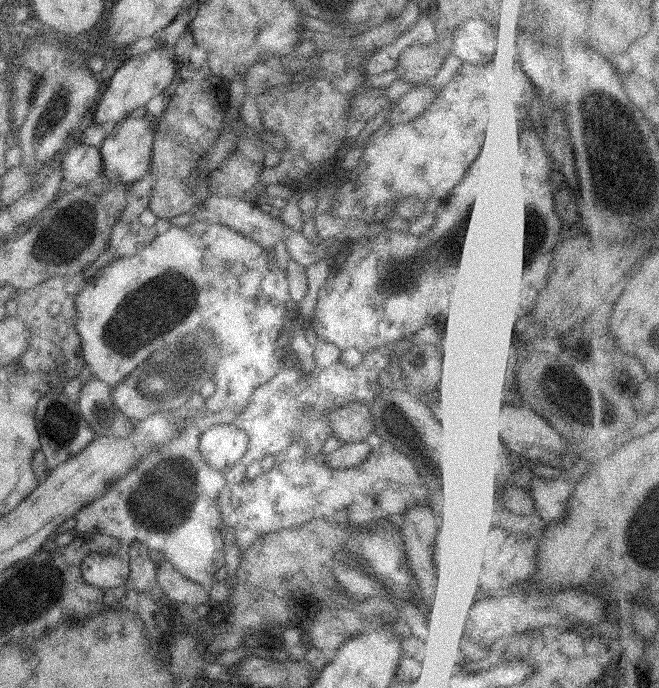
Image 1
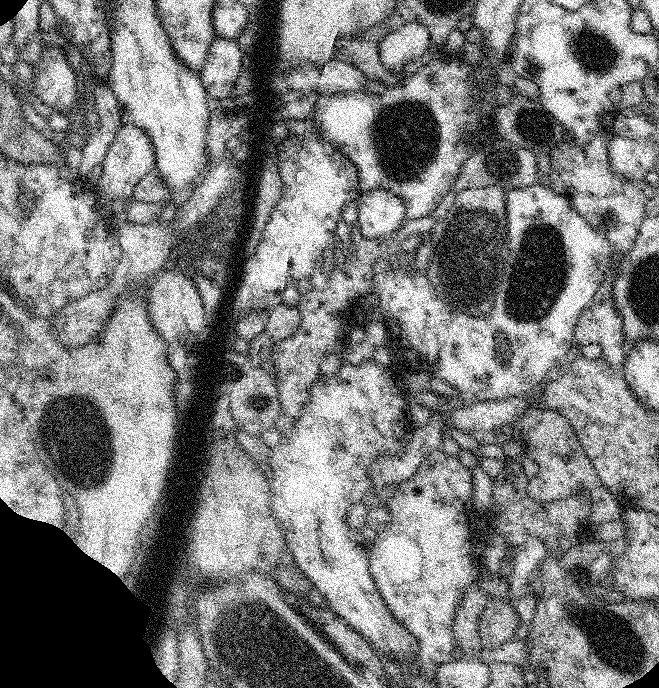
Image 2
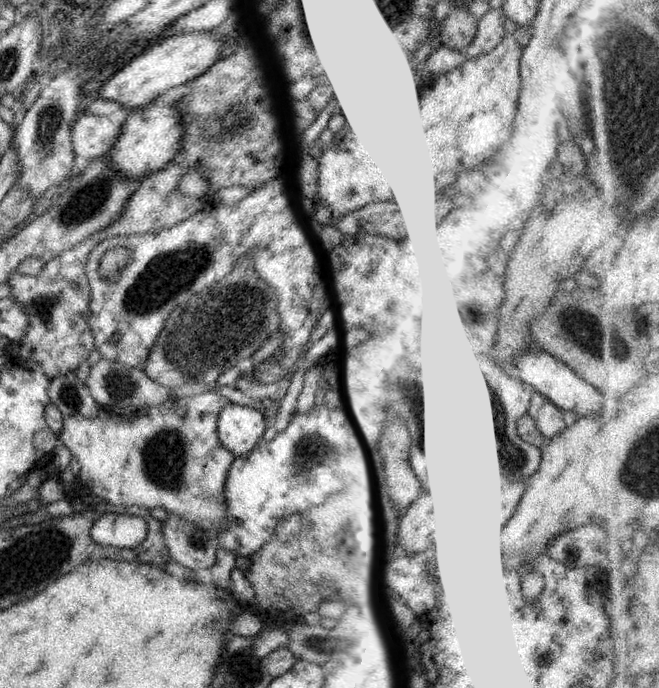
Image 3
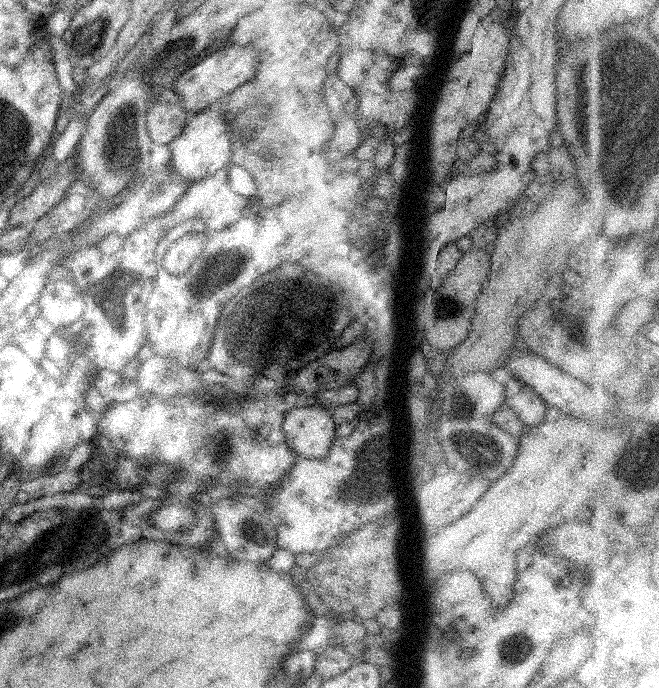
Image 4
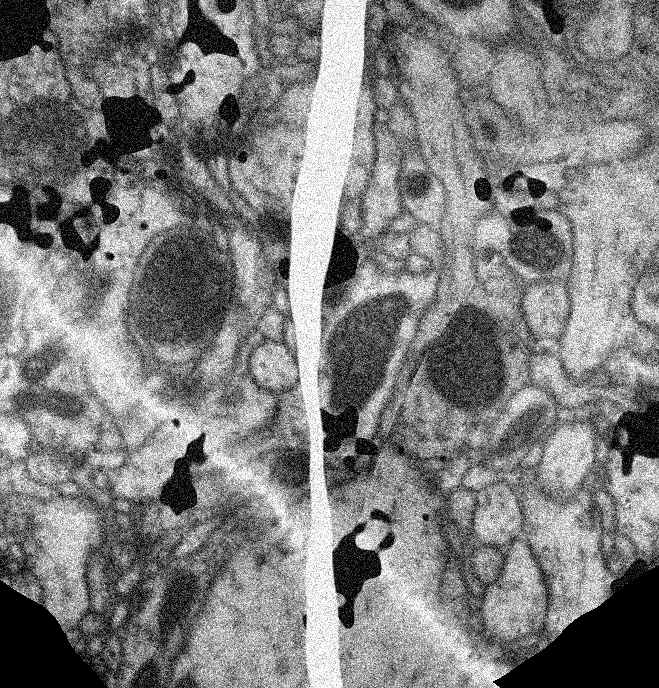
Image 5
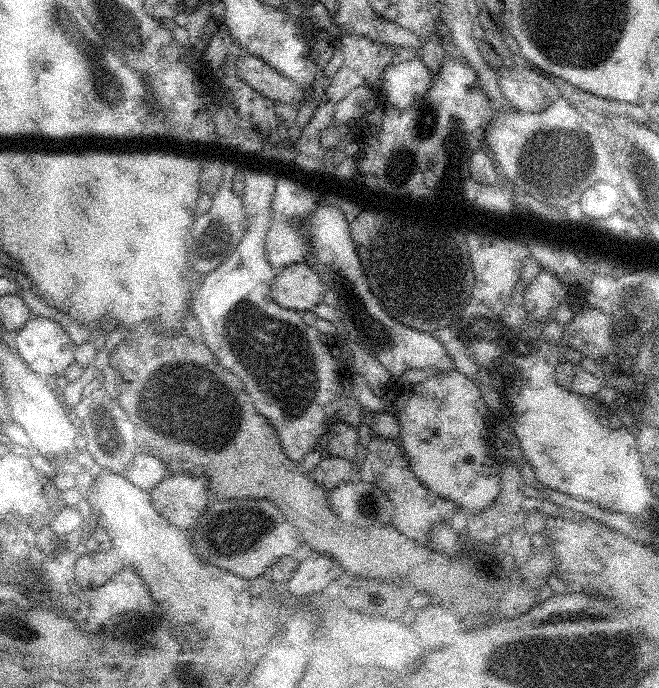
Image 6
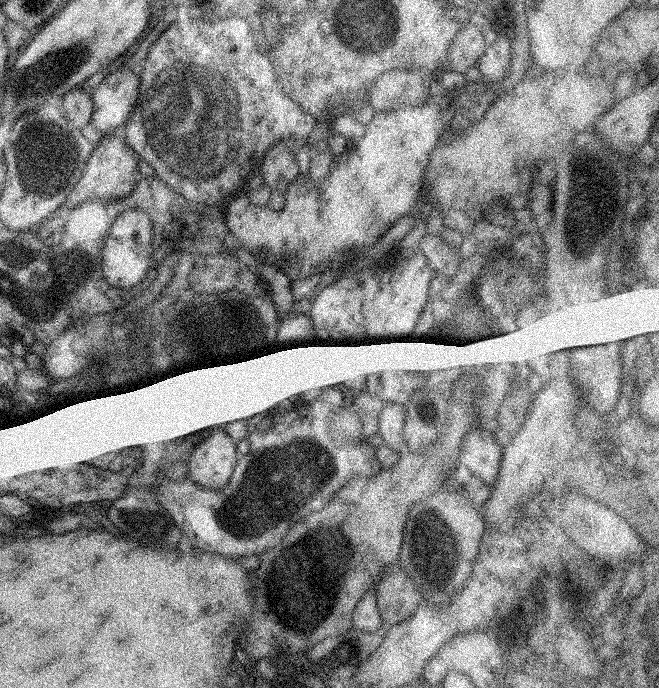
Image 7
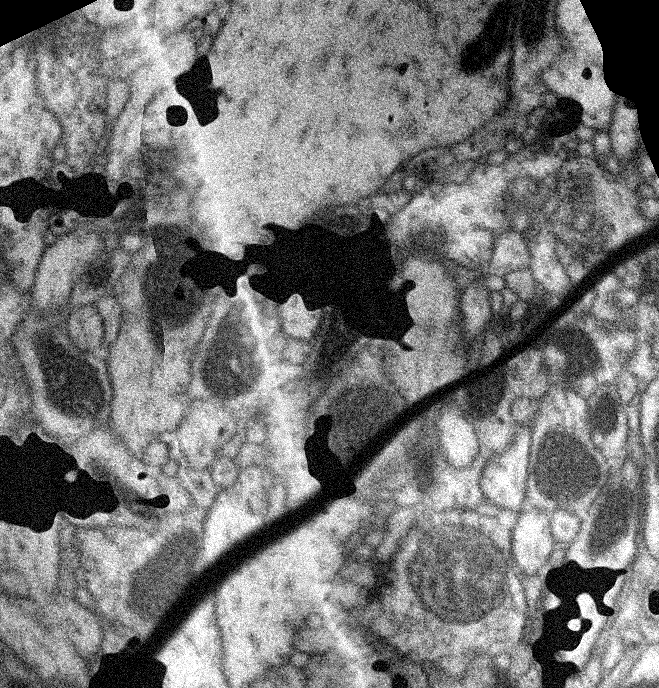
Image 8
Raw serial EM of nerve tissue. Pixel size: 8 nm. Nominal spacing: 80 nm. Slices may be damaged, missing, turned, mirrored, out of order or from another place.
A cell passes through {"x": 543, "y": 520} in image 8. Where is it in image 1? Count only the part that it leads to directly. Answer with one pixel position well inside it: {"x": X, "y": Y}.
{"x": 145, "y": 77}

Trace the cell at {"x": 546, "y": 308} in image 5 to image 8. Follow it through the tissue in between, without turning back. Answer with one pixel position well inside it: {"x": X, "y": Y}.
{"x": 84, "y": 327}

